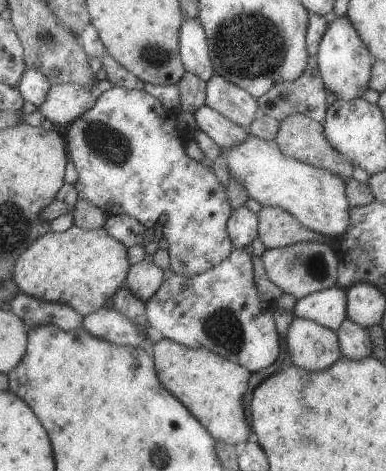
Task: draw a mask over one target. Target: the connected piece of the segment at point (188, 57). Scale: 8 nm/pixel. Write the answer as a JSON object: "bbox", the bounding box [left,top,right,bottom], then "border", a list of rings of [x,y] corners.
{"bbox":[180,19,216,82],"border":[[[184,19],[180,28],[180,55],[186,71],[207,82],[216,74],[209,56],[208,38],[197,19]]]}

